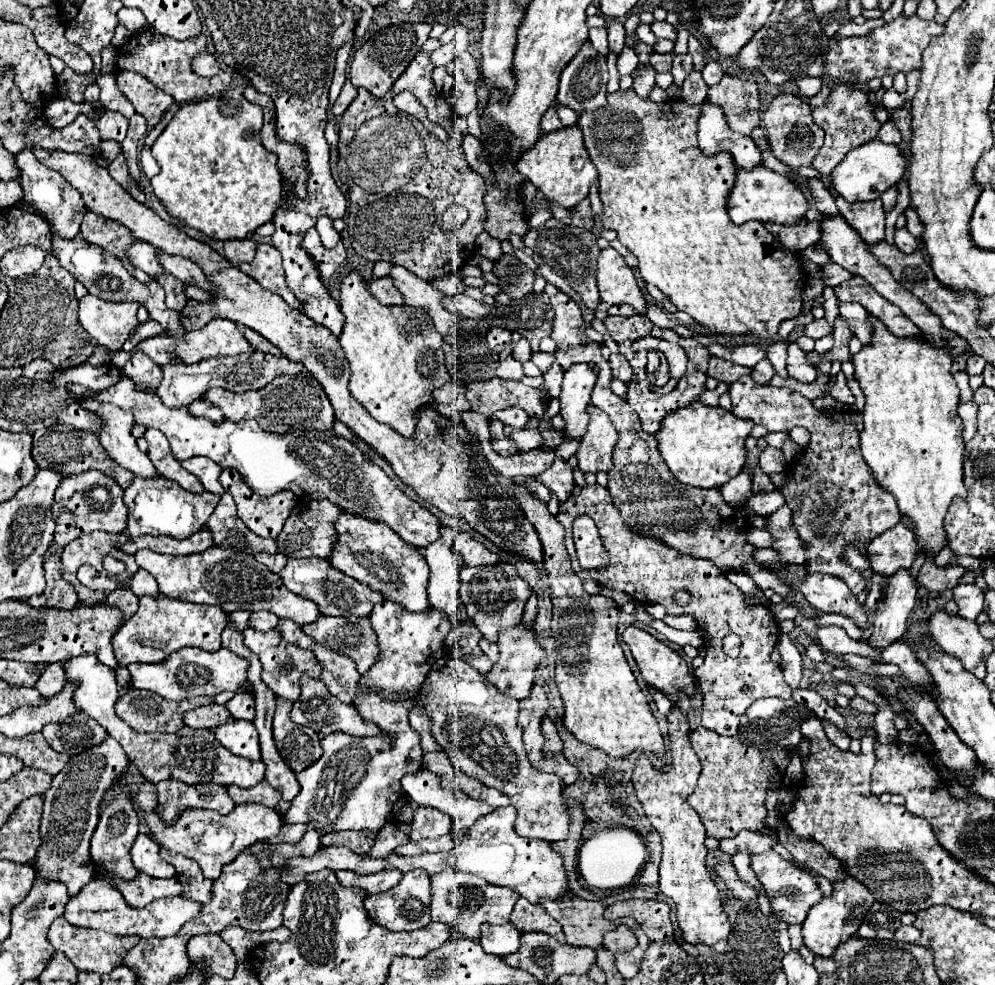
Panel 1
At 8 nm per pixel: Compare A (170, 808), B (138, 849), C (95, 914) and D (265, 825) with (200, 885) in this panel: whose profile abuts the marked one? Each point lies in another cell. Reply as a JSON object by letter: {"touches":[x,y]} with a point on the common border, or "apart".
{"A":"apart","B":{"touches":[170,863]},"C":{"touches":[191,899]},"D":{"touches":[198,865]}}

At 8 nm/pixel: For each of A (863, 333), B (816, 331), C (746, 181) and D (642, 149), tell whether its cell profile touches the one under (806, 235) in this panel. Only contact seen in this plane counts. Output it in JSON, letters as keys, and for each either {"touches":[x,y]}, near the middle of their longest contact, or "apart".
{"A":"apart","B":"apart","C":{"touches":[796,222]},"D":{"touches":[783,247]}}

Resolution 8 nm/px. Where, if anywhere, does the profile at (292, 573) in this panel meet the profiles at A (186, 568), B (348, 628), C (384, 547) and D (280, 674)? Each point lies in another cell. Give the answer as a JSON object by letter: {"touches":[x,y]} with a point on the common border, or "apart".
{"A":{"touches":[298,594]},"B":{"touches":[344,616]},"C":{"touches":[354,578]},"D":"apart"}

